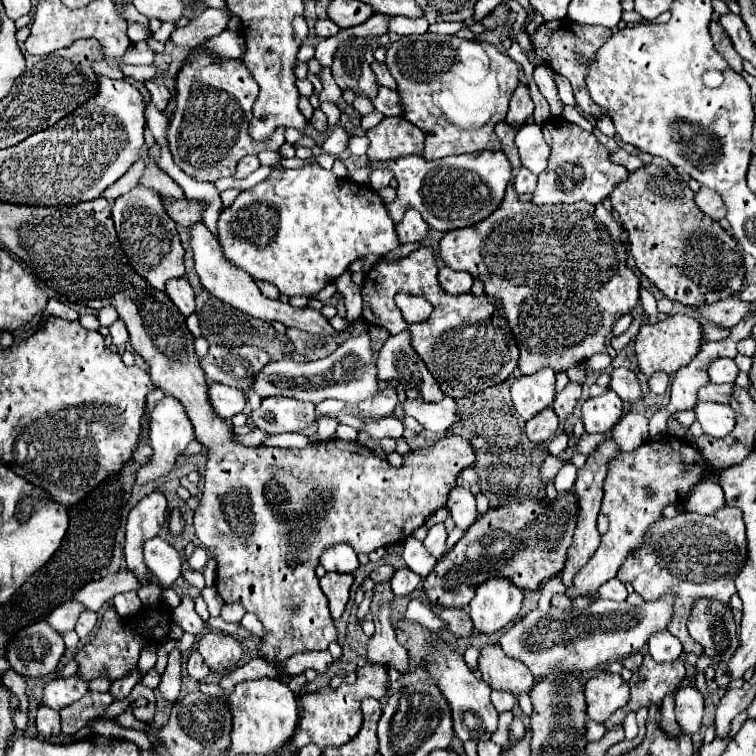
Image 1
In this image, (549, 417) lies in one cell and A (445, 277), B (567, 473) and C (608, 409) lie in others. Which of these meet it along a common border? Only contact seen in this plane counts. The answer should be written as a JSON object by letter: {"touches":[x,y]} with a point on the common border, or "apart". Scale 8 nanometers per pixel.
{"A":"apart","B":"apart","C":"apart"}

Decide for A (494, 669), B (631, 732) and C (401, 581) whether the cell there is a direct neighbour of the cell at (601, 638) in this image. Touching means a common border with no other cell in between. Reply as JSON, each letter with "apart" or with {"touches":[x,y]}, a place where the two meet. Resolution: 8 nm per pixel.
{"A":{"touches":[518,660]},"B":"apart","C":"apart"}

